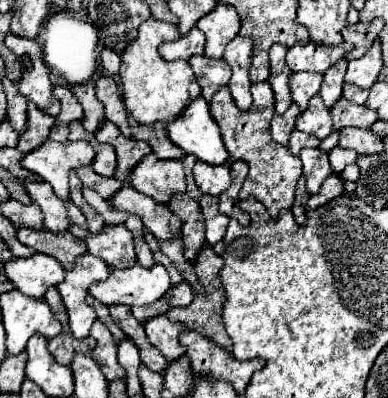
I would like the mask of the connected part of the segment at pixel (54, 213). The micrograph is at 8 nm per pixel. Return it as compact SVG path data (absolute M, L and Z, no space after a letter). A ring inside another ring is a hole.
M25 180L23 186L31 200L39 204L43 212L43 224L47 230L61 232L67 230L71 224L79 224L81 228L87 226L83 212L75 204L71 204L71 200L61 200L49 184Z

